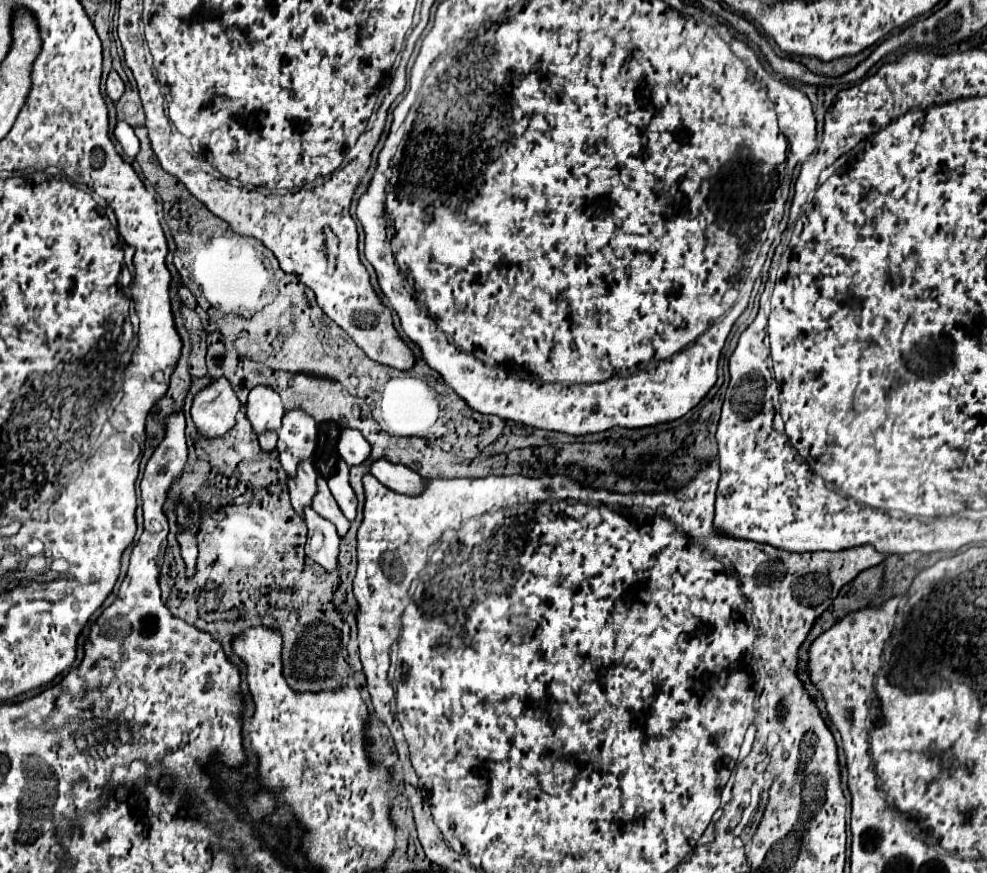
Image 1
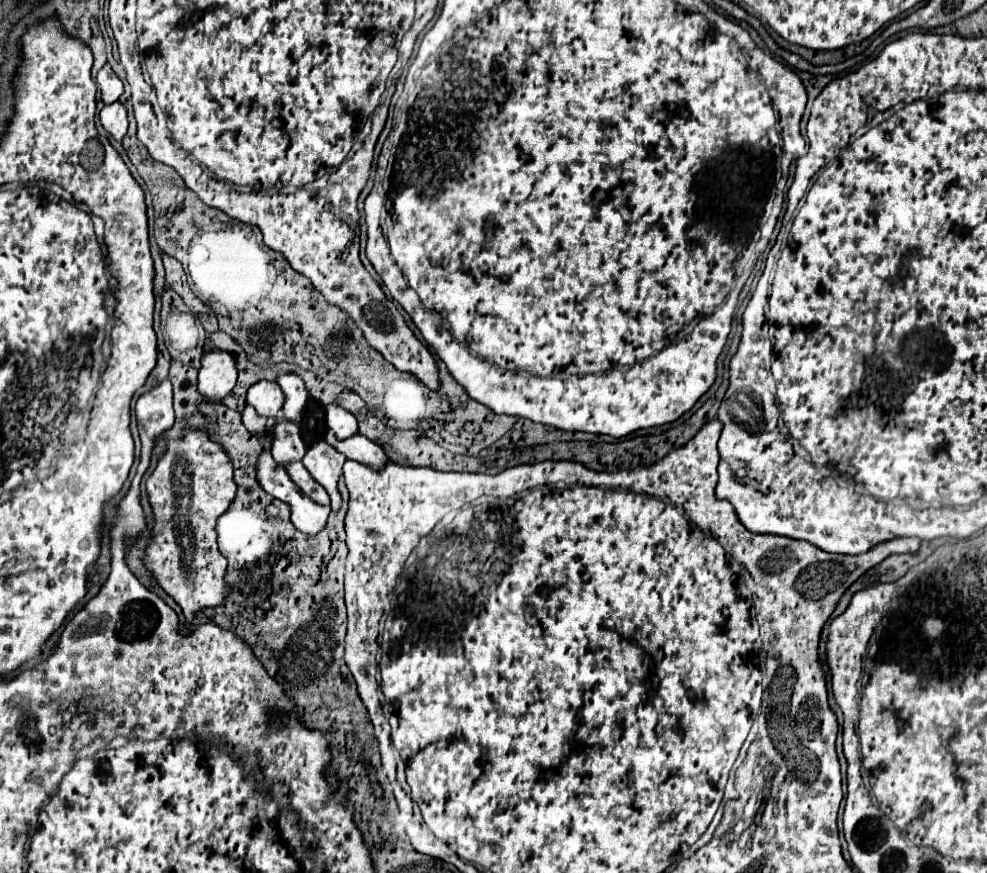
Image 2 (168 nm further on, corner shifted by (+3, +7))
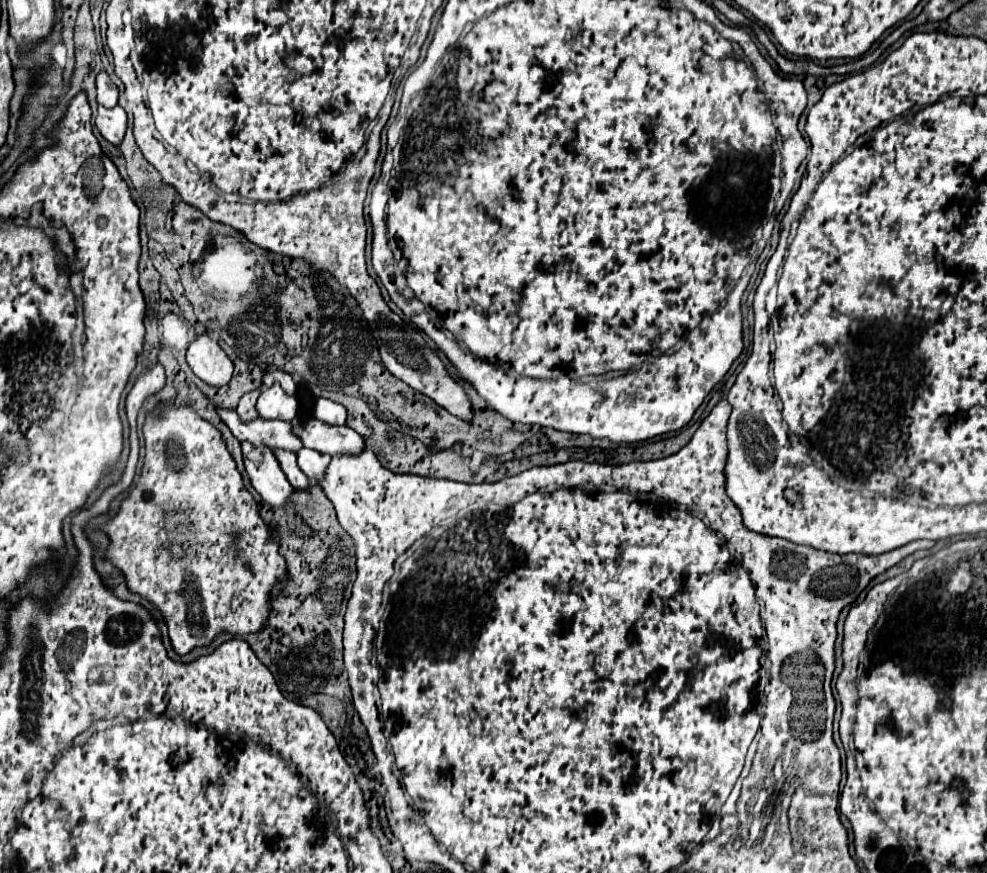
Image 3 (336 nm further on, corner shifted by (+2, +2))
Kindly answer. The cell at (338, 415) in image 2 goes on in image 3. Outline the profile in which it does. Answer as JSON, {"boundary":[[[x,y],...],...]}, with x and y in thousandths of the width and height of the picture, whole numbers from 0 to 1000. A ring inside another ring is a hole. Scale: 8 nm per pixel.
{"boundary":[[[323,456],[319,463],[319,479],[323,479],[325,483],[331,483],[333,488],[350,488],[352,486],[352,470],[345,463]]]}

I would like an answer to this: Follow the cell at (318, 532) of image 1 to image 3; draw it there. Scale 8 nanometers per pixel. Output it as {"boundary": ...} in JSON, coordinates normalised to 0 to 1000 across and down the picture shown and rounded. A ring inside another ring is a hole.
{"boundary":[[[246,506],[244,513],[252,550],[266,570],[266,575],[271,575],[277,582],[293,580],[297,575],[295,570],[299,566],[299,559],[291,552],[291,545],[287,543],[279,520],[273,513],[260,513],[252,506]]]}

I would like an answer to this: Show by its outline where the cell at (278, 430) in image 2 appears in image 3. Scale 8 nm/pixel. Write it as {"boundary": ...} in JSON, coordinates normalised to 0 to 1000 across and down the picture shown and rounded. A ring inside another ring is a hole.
{"boundary":[[[220,467],[226,483],[234,490],[236,499],[242,506],[254,506],[258,511],[266,509],[273,515],[295,515],[303,518],[307,509],[303,506],[303,499],[297,495],[295,483],[283,483],[283,481],[266,481],[260,479],[256,483],[244,483],[240,479],[238,470],[224,470]]]}

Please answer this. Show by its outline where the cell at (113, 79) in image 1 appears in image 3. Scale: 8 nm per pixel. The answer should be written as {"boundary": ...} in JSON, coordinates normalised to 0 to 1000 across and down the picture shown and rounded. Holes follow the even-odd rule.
{"boundary":[[[102,80],[98,85],[98,119],[106,121],[106,124],[114,124],[119,117],[121,117],[121,103],[112,94],[110,85],[106,80]]]}

